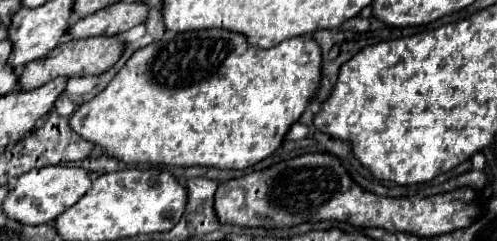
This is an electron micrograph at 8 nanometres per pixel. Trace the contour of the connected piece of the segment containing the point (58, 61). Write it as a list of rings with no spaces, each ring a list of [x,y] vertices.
[[[105,35],[105,37],[87,37],[87,39],[75,39],[75,41],[63,41],[59,47],[55,47],[49,55],[45,55],[43,59],[31,61],[25,65],[21,77],[19,77],[19,85],[25,91],[37,89],[45,83],[49,83],[55,77],[81,77],[81,75],[101,75],[105,73],[109,67],[113,67],[119,57],[125,51],[125,43],[117,37],[117,35]]]

